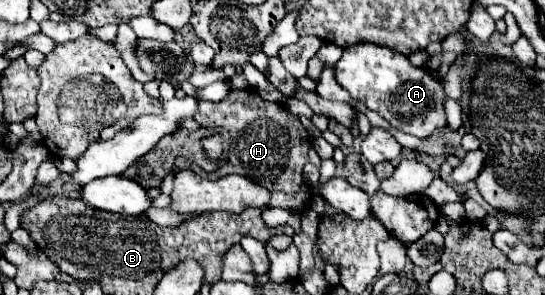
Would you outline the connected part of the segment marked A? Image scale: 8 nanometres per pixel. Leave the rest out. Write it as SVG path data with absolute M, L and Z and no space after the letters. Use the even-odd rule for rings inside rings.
M354 44L344 48L342 58L334 64L336 82L350 92L352 98L366 104L368 110L378 112L396 130L426 138L436 130L446 130L448 120L444 100L448 98L444 86L426 68L412 66L410 60L394 50L374 44Z

